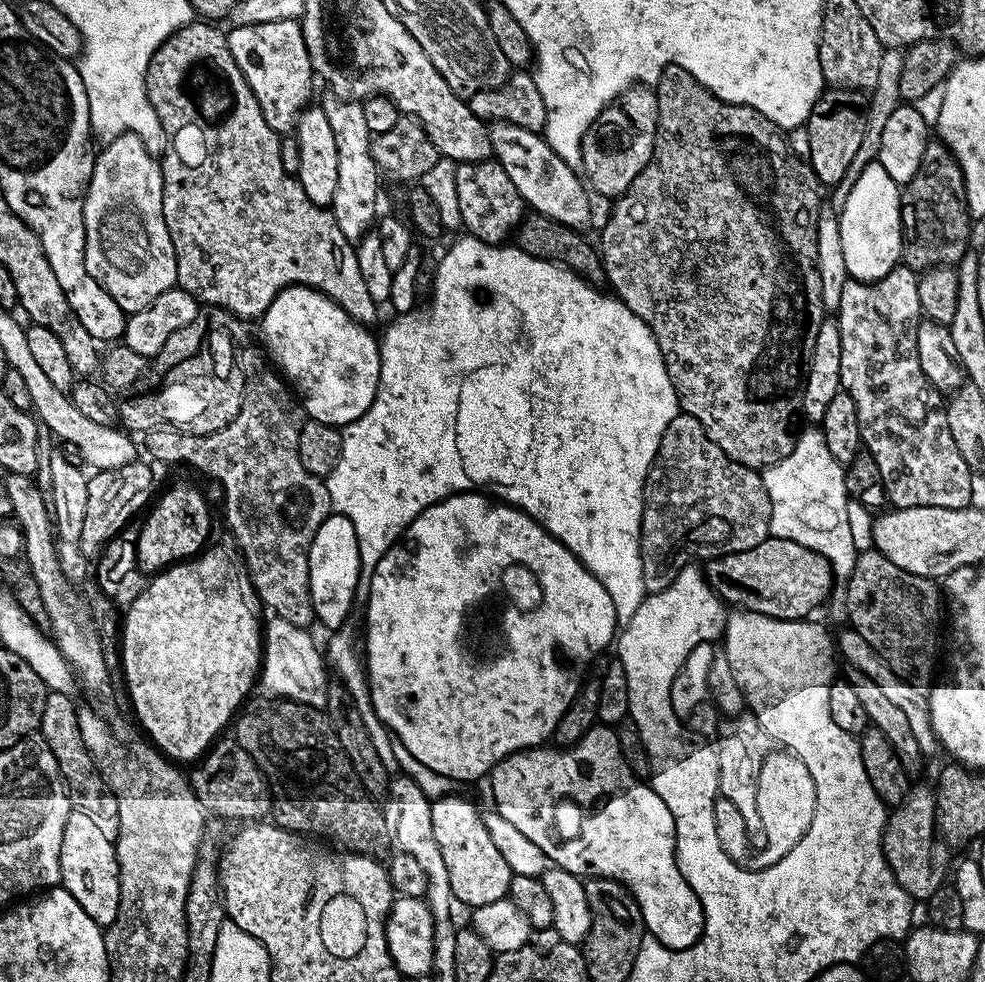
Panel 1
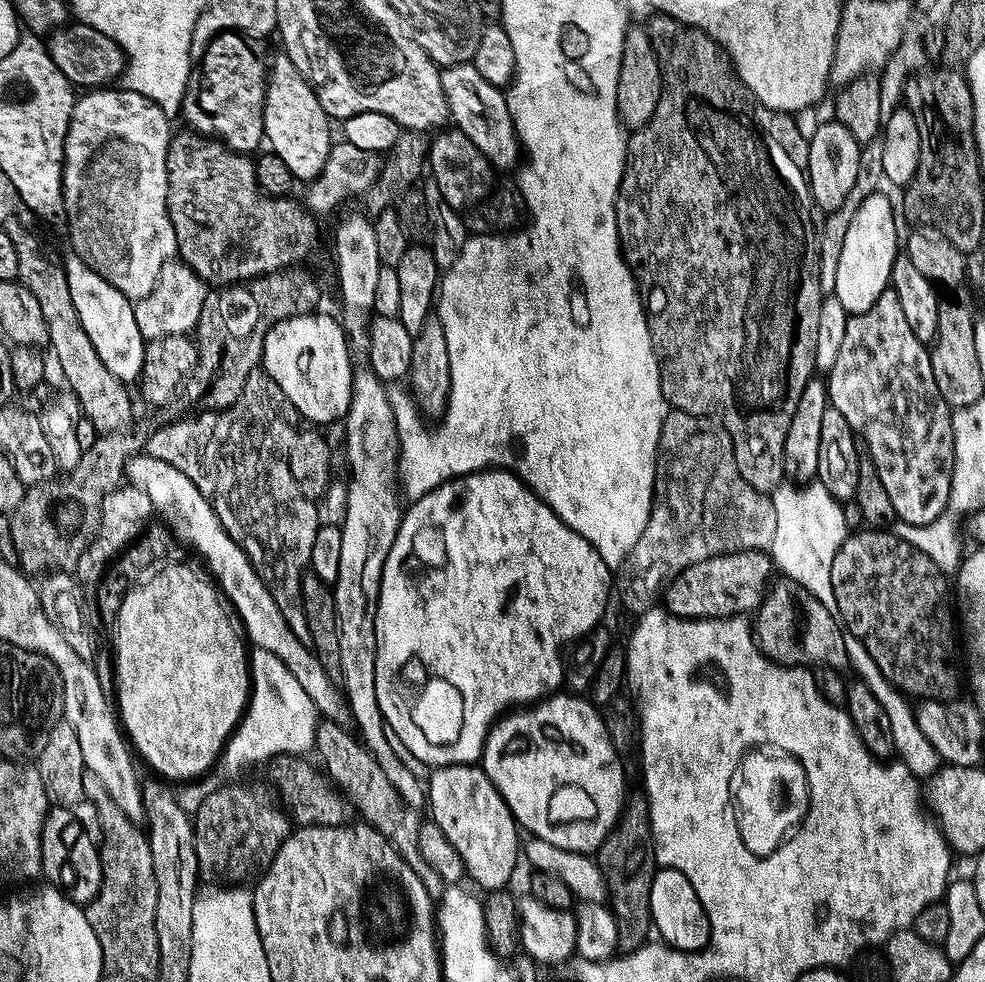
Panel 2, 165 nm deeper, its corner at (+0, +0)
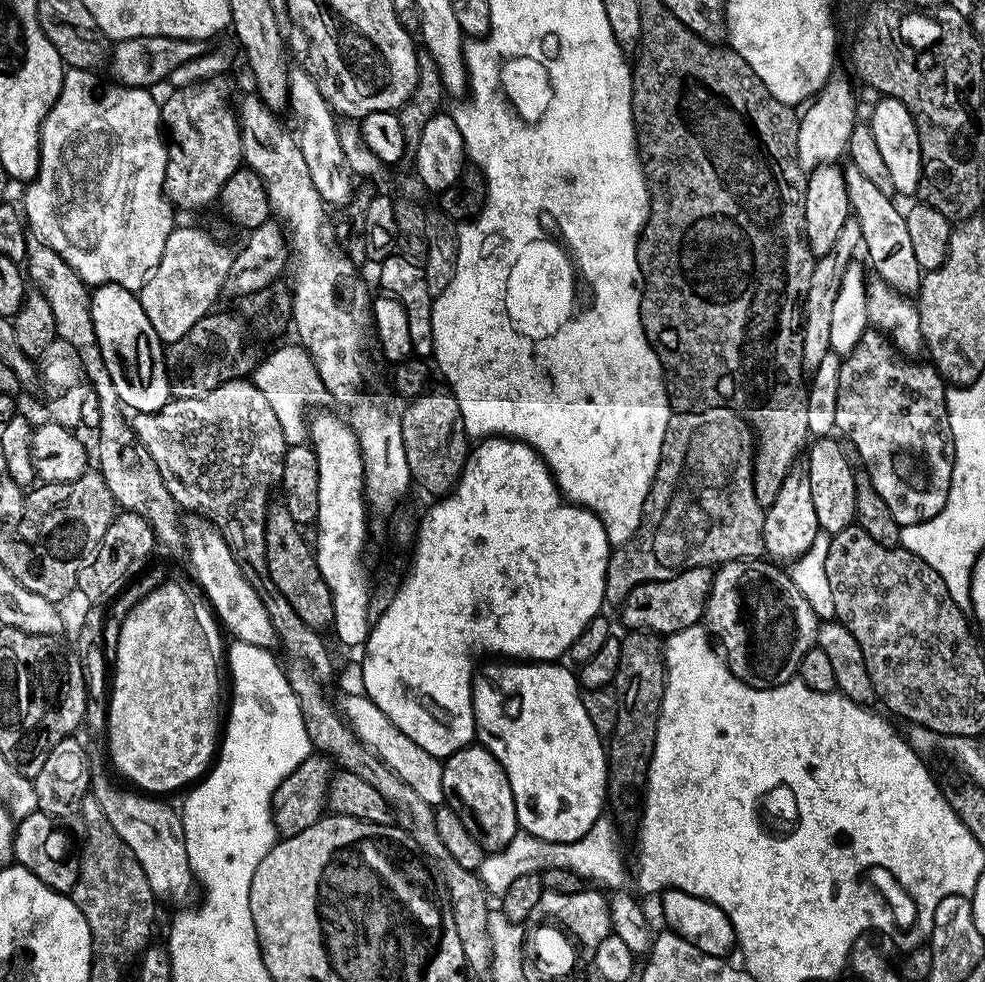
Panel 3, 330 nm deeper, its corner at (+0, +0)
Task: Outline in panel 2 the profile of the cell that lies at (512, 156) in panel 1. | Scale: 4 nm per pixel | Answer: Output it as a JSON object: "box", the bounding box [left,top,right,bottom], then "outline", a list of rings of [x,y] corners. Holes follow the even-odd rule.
{"box":[440,62,522,170],"outline":[[[470,62],[443,67],[440,85],[446,95],[449,119],[460,132],[478,147],[493,169],[508,170],[519,163],[522,145],[510,118],[507,95],[497,86],[485,80]]]}

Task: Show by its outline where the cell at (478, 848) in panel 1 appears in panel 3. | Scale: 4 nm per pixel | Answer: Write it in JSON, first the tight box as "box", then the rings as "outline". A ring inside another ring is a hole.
{"box":[442,747,518,850],"outline":[[[482,747],[459,748],[443,761],[442,790],[446,804],[485,850],[504,848],[518,831],[514,794],[502,766]]]}

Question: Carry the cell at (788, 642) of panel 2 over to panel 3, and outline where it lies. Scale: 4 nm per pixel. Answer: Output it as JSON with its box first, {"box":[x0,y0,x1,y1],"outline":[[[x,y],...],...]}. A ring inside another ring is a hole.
{"box":[703,558,816,688],"outline":[[[764,558],[731,560],[719,565],[715,569],[708,601],[704,607],[703,623],[728,663],[728,669],[752,688],[771,688],[793,679],[800,671],[800,663],[806,650],[814,647],[816,642],[816,614],[789,573],[780,568],[783,567],[779,563],[769,562]]]}

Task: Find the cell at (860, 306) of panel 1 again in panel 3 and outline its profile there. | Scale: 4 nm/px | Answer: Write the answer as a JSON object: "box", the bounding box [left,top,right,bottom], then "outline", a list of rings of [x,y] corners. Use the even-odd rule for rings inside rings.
{"box":[836,330,952,526],"outline":[[[869,330],[862,334],[858,346],[840,361],[838,374],[838,410],[836,428],[845,440],[858,446],[858,454],[874,482],[874,490],[882,494],[882,502],[890,506],[894,522],[901,526],[921,524],[946,506],[952,481],[952,435],[948,407],[944,401],[946,381],[931,363],[916,364],[915,359],[897,353],[893,343],[882,332]]]}

